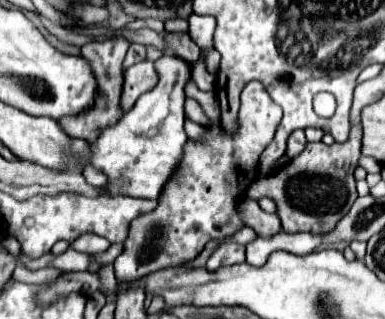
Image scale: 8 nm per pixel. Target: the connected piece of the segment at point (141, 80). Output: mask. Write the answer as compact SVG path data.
M142 61L136 63L128 69L124 69L124 85L122 85L122 99L120 99L120 109L126 113L134 107L136 99L154 89L154 85L158 83L158 74L156 73L154 63L152 61Z

